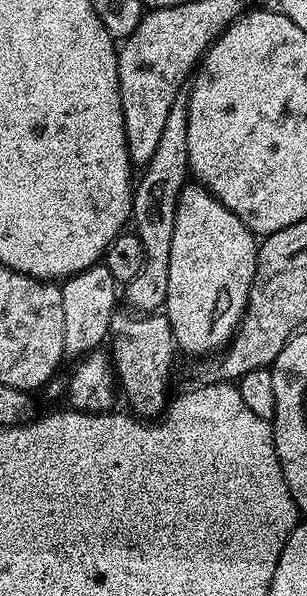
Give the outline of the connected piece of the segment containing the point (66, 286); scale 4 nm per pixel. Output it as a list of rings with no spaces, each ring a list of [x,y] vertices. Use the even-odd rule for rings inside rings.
[[[102,264],[85,268],[72,274],[59,286],[61,304],[64,314],[65,348],[64,355],[75,357],[75,360],[100,349],[108,341],[111,332],[111,321],[115,319],[117,307],[115,301],[120,301],[120,287],[113,280],[113,272]]]

